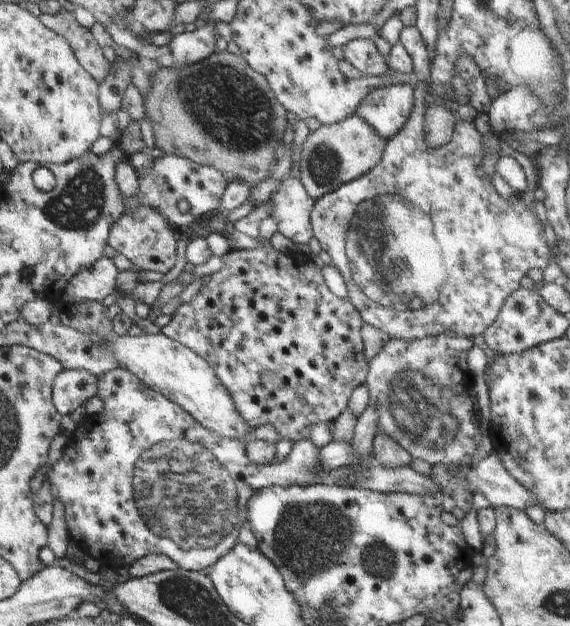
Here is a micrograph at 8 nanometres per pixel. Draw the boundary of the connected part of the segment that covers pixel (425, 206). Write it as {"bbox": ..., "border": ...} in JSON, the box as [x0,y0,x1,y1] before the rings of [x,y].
{"bbox":[311,26,551,340],"border":[[[404,26],[401,29],[399,43],[411,55],[413,61],[413,72],[418,79],[413,83],[414,105],[412,113],[408,116],[404,127],[387,141],[381,160],[362,177],[349,181],[338,189],[332,190],[319,200],[315,201],[311,211],[311,222],[314,237],[318,239],[321,248],[330,255],[336,269],[342,274],[347,287],[348,301],[358,310],[363,323],[376,327],[386,338],[399,340],[421,340],[428,336],[440,334],[459,334],[472,340],[476,335],[483,335],[489,325],[498,317],[506,298],[520,288],[520,279],[527,275],[531,269],[546,269],[551,261],[550,249],[546,244],[543,222],[538,220],[534,208],[527,208],[524,204],[521,192],[515,192],[509,199],[501,197],[492,186],[491,179],[484,174],[482,166],[481,133],[476,130],[472,122],[465,122],[458,119],[456,122],[452,139],[439,148],[432,149],[425,142],[423,123],[431,91],[429,83],[426,82],[428,75],[431,75],[431,53],[426,47],[420,32],[416,26]]]}

